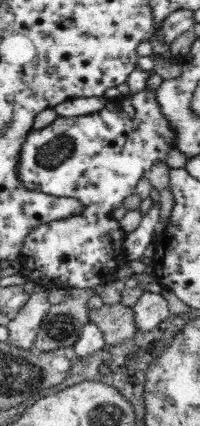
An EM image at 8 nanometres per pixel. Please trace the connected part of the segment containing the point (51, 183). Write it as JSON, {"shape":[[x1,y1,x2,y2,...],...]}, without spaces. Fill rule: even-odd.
{"shape":[[155,90,129,93,119,100,110,100,107,105,89,115,61,117,53,120,43,129,31,129,26,143,22,146,18,177,29,191,55,197,70,197,80,201,83,214,68,219,49,221,33,227,23,241,19,274,37,286,73,289,74,291,93,290,93,287,110,284,117,276,117,253,123,250,125,230,118,220,112,217,113,211,122,207,123,199,133,195,142,177,149,174,153,165,165,162,172,150,178,151,177,132,171,128,169,120,161,114]]}

